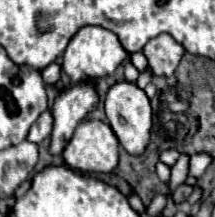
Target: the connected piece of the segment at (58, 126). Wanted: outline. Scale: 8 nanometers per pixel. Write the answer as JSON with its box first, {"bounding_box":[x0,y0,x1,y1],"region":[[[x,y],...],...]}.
{"bounding_box":[48,83,98,155],"region":[[[80,83],[60,93],[52,109],[54,129],[48,149],[50,155],[60,155],[64,151],[66,143],[72,139],[76,125],[82,119],[86,119],[86,115],[96,107],[96,103],[98,103],[98,95],[90,83]]]}

